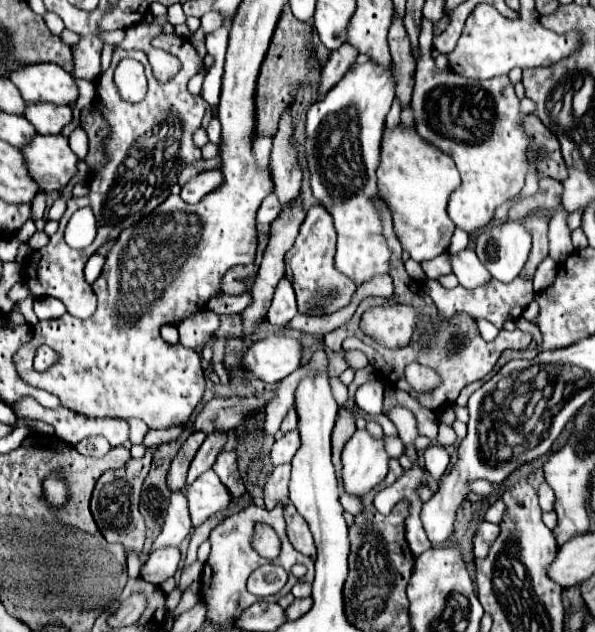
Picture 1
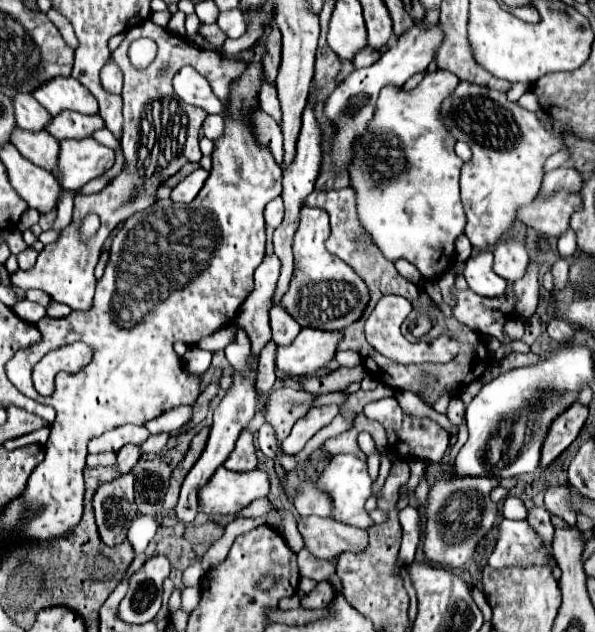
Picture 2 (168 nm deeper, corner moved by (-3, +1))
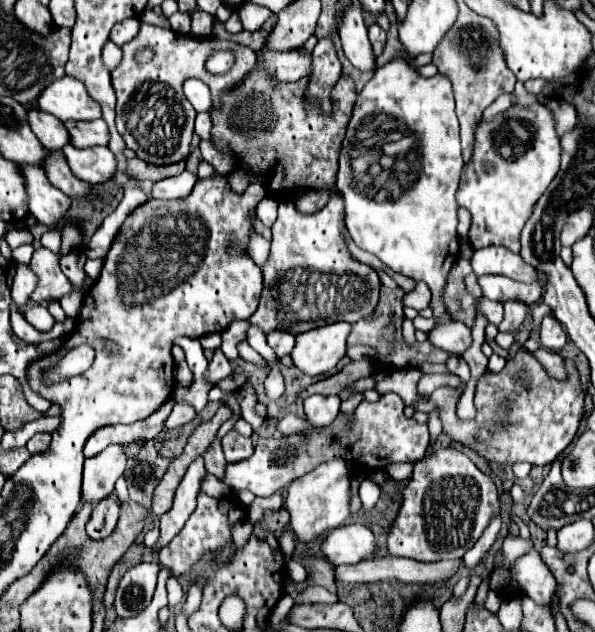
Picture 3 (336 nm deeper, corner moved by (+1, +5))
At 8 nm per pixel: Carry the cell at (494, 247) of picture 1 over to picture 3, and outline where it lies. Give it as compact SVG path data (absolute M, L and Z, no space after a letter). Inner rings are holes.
M506 247L476 249L472 269L476 275L504 275L520 283L534 283L534 279L538 279L538 271Z

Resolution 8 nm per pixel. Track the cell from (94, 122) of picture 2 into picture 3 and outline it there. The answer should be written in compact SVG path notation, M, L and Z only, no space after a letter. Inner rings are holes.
M104 119L96 121L66 121L66 129L70 131L70 143L78 149L96 147L96 145L108 145L110 131L106 127Z

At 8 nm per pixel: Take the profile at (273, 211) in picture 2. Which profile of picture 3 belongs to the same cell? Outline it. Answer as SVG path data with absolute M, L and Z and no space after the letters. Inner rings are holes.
M264 197L258 207L256 207L256 217L266 225L266 227L272 227L274 221L276 221L276 209L278 209L278 201L276 199L270 199L270 197Z

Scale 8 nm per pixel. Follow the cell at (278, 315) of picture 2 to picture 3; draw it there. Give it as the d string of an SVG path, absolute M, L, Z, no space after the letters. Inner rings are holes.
M272 331L268 335L268 345L274 349L276 357L284 357L290 355L290 351L294 349L294 335L286 333L286 331Z

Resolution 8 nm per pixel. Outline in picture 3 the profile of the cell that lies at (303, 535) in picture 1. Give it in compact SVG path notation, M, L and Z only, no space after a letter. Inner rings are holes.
M352 523L332 529L322 543L322 551L332 565L354 565L358 561L374 557L378 543L370 527Z

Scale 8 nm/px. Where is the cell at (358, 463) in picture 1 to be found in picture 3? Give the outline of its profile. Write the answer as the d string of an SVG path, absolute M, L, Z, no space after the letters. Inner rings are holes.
M332 459L318 465L312 473L296 479L288 485L284 497L284 509L290 513L290 529L300 543L310 543L332 527L340 527L348 517L350 499L350 471L342 459Z

